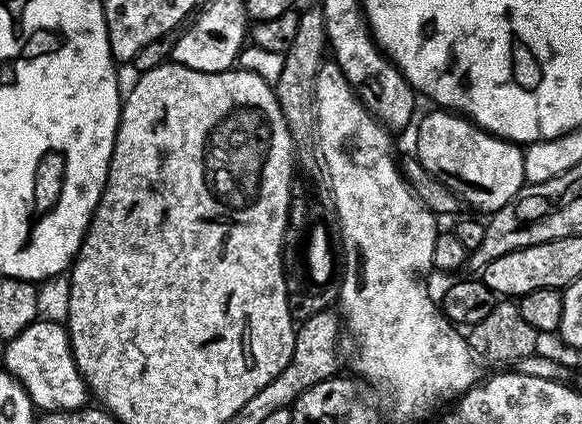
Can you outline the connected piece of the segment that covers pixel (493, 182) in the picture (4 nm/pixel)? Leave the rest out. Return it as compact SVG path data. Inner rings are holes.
M442 108L431 111L418 119L415 130L414 157L437 180L441 180L460 200L467 202L475 210L484 210L487 216L505 208L519 189L524 186L524 147L514 142L506 142L482 130L470 118Z

